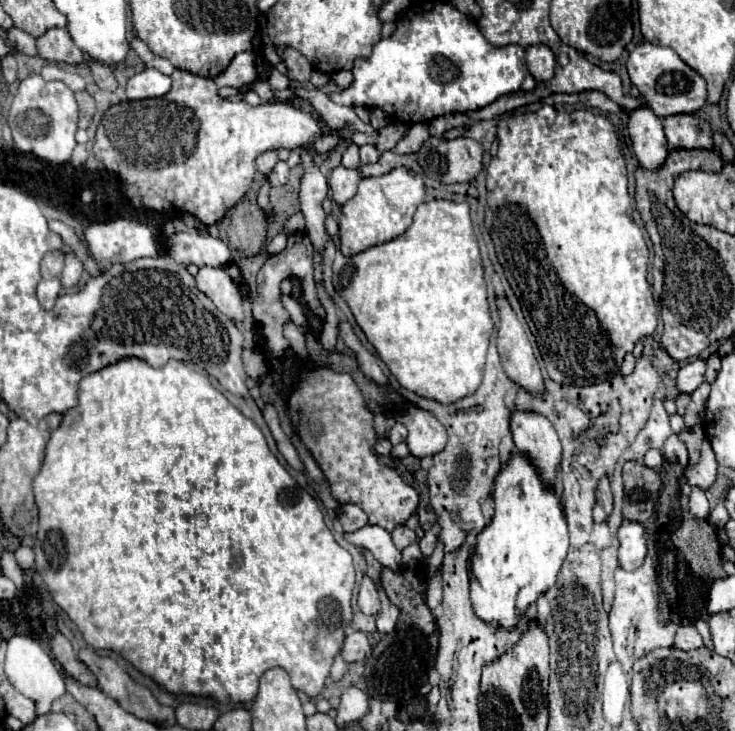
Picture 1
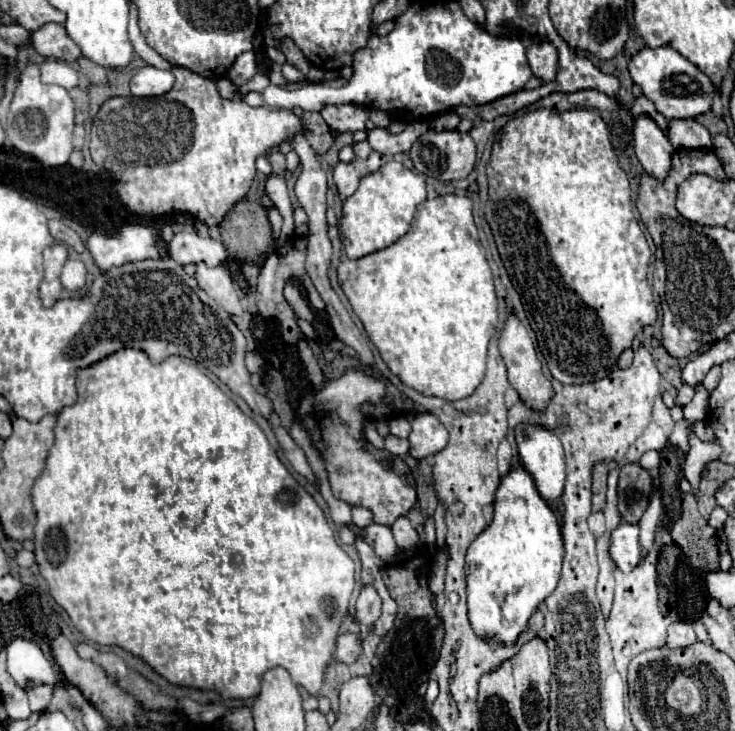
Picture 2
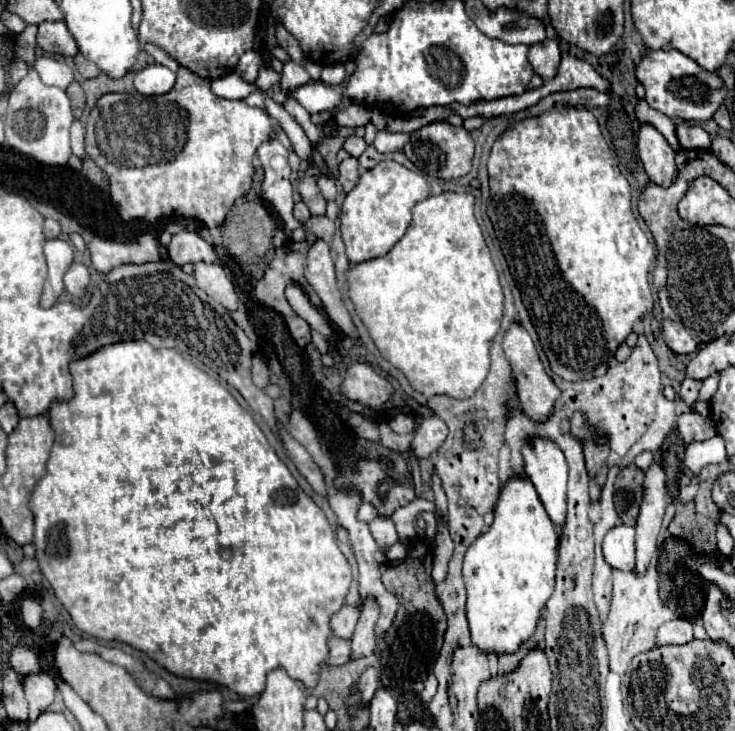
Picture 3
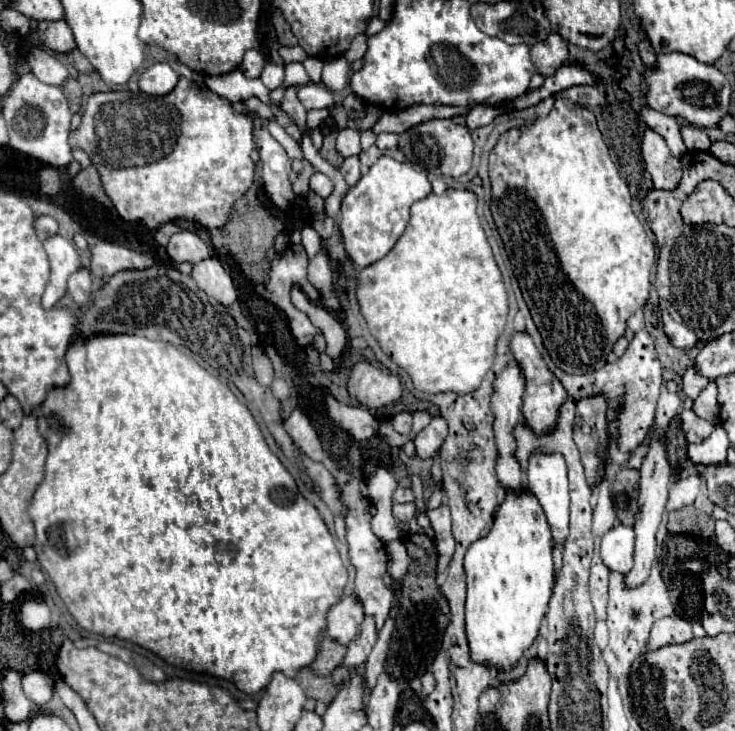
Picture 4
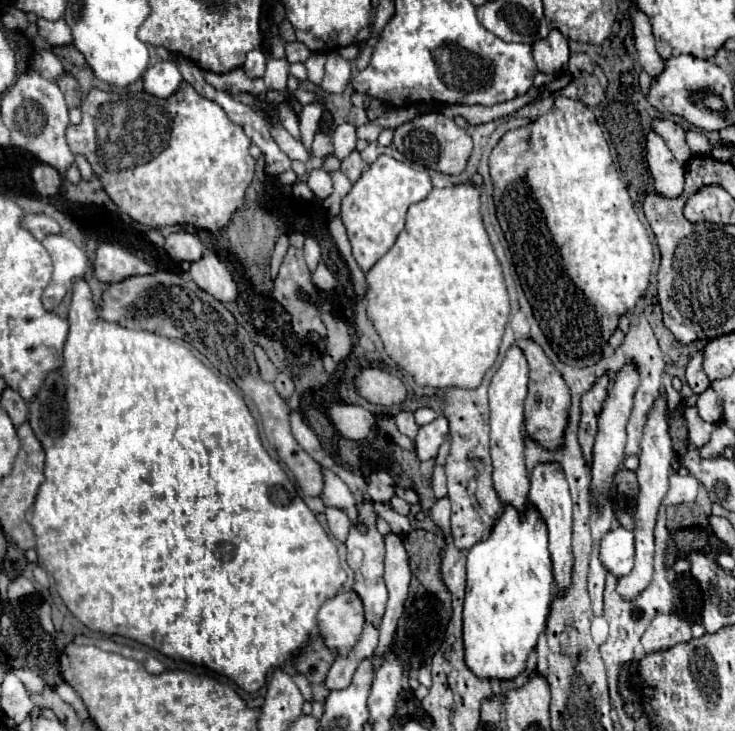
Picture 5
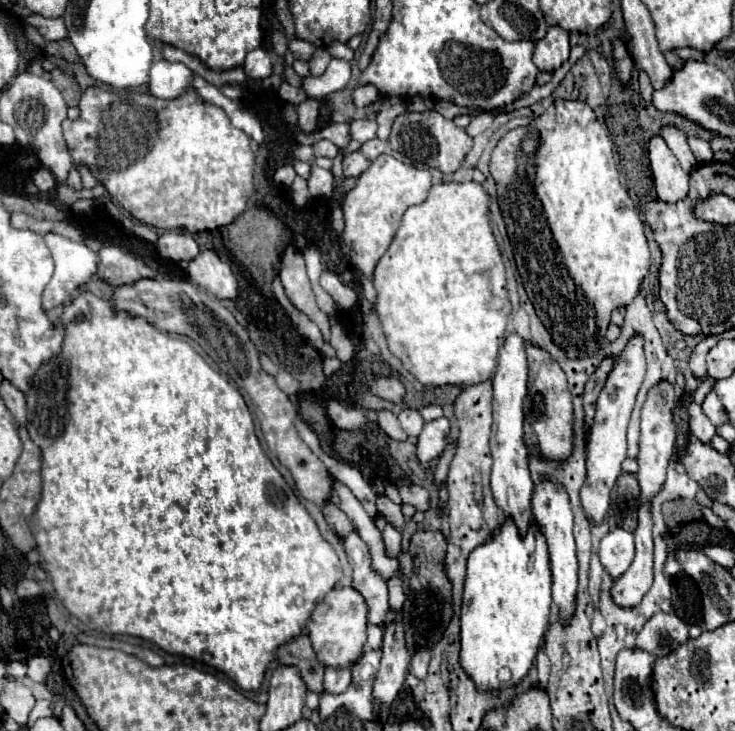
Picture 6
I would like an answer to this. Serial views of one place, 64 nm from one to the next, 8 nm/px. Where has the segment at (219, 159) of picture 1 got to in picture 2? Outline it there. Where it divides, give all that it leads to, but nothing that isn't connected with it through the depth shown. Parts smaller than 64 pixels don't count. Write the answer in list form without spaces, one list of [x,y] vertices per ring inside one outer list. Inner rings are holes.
[[[174,66],[172,74],[176,76],[174,88],[162,96],[108,98],[92,120],[90,154],[96,164],[102,164],[112,174],[114,192],[128,212],[140,216],[188,212],[206,226],[218,226],[224,214],[248,194],[256,174],[254,160],[262,152],[276,148],[282,140],[290,140],[294,132],[304,130],[304,124],[290,110],[274,110],[268,106],[252,108],[242,98],[224,100],[214,80],[194,74],[188,68]]]

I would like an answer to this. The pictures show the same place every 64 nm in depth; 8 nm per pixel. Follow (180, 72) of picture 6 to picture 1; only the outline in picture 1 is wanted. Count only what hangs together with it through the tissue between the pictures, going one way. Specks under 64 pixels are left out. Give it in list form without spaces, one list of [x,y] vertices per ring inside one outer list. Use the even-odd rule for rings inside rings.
[[[144,68],[140,74],[134,74],[128,80],[126,94],[130,100],[144,100],[144,98],[158,98],[164,96],[170,88],[170,76],[158,72],[156,68]]]

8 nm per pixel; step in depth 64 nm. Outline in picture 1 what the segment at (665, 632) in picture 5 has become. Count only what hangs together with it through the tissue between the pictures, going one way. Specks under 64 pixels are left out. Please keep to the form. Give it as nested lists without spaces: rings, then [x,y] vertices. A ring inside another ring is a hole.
[[[688,624],[688,626],[680,626],[674,634],[674,648],[680,648],[680,650],[694,650],[694,648],[700,648],[704,646],[698,630],[694,628],[694,624]]]

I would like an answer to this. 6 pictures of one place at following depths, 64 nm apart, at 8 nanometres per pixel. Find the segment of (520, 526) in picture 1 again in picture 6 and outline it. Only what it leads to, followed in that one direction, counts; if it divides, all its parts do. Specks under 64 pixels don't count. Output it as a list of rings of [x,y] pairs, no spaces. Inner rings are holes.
[[[506,520],[500,534],[472,550],[460,614],[460,666],[480,692],[516,686],[532,668],[550,626],[550,586],[550,560],[538,526],[530,526],[522,538]]]

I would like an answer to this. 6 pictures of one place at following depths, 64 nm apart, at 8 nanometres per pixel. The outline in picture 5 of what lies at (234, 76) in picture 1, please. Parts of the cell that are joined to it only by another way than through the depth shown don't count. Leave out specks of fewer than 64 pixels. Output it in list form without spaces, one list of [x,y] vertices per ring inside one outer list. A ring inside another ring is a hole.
[[[260,50],[248,52],[246,62],[244,62],[242,68],[244,68],[246,76],[250,76],[250,78],[262,78],[264,70],[266,70],[266,56],[264,56],[264,52],[260,52]]]

